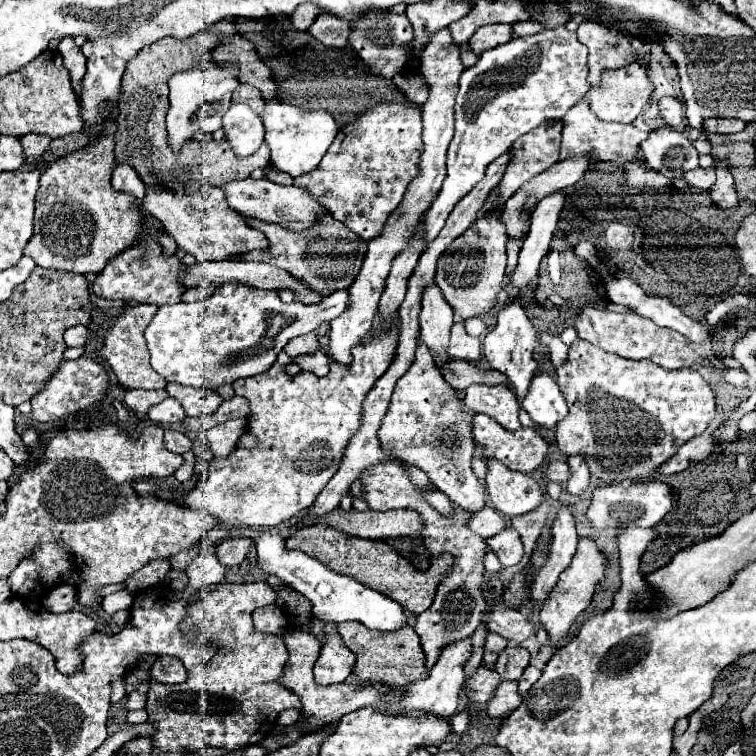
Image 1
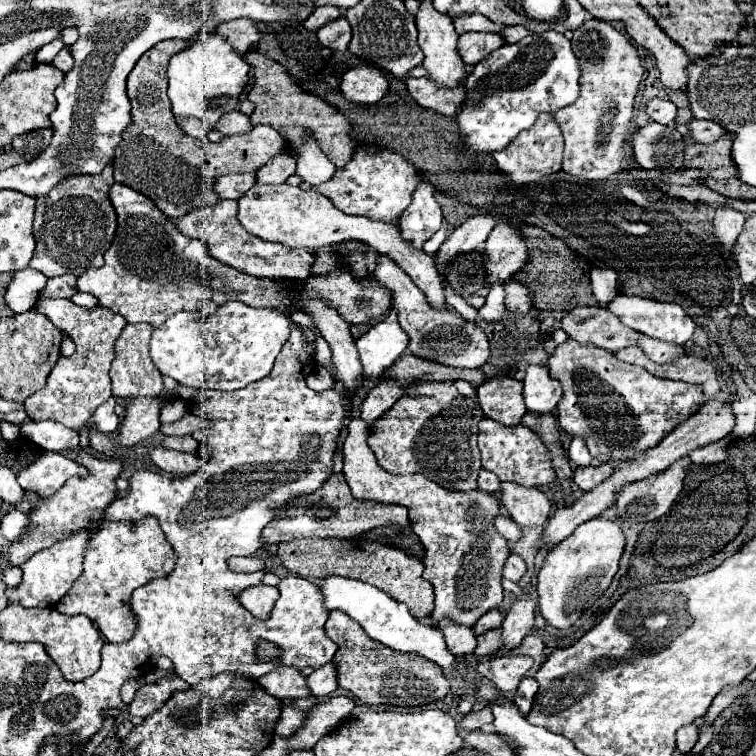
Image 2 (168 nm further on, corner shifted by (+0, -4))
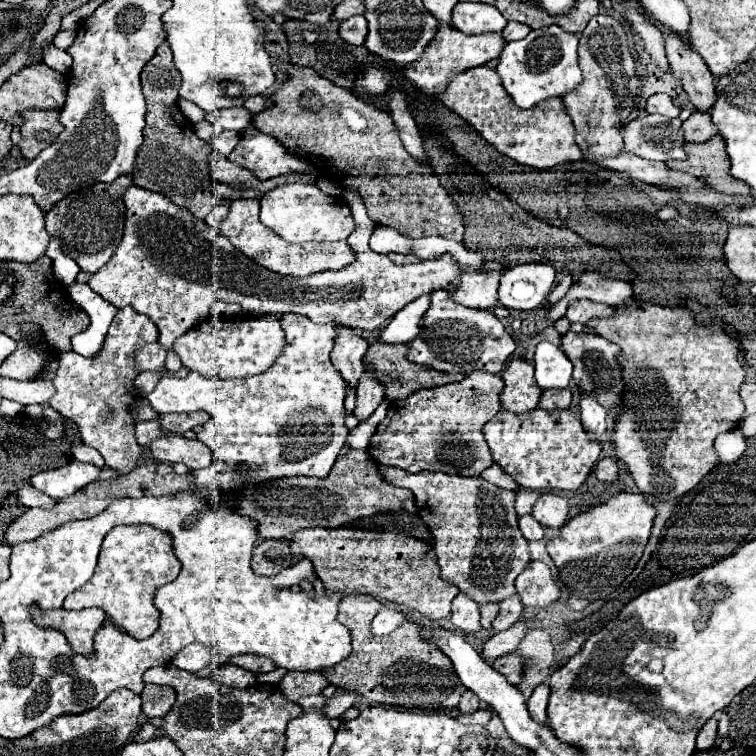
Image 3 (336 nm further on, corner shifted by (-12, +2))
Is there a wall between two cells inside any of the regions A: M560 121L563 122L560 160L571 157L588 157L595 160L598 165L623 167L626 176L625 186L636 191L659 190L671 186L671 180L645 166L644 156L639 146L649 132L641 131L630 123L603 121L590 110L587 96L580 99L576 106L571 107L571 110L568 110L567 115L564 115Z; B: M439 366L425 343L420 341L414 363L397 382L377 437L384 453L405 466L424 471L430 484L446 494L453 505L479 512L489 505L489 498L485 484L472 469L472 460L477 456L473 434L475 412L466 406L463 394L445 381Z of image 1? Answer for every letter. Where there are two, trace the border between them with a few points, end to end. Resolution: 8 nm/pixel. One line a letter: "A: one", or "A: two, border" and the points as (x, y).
A: two, border (639, 150), (637, 152), (637, 161), (625, 162), (621, 166)
B: one

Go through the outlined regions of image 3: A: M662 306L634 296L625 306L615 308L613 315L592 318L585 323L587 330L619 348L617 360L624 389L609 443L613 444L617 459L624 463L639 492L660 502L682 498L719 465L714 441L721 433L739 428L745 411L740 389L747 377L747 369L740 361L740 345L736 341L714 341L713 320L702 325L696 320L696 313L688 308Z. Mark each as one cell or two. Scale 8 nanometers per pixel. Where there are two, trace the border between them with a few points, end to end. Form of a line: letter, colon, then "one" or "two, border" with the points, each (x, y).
A: one

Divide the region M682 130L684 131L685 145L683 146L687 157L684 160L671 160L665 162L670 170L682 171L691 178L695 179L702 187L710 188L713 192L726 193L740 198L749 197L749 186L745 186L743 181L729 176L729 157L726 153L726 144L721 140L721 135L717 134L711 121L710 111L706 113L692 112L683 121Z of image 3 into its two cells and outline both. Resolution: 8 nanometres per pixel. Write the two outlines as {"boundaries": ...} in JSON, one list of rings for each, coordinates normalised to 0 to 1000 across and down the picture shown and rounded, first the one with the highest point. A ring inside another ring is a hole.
{"boundaries":[[[[939,147],[915,148],[910,157],[903,160],[902,172],[906,188],[911,189],[931,189],[931,187],[937,187],[938,181],[948,177],[948,169],[940,160]]],[[[944,177],[931,189],[906,188],[903,196],[909,205],[905,212],[880,214],[886,225],[910,230],[929,247],[939,249],[943,254],[985,263],[991,261],[991,246],[963,230],[964,208],[952,177]]]]}

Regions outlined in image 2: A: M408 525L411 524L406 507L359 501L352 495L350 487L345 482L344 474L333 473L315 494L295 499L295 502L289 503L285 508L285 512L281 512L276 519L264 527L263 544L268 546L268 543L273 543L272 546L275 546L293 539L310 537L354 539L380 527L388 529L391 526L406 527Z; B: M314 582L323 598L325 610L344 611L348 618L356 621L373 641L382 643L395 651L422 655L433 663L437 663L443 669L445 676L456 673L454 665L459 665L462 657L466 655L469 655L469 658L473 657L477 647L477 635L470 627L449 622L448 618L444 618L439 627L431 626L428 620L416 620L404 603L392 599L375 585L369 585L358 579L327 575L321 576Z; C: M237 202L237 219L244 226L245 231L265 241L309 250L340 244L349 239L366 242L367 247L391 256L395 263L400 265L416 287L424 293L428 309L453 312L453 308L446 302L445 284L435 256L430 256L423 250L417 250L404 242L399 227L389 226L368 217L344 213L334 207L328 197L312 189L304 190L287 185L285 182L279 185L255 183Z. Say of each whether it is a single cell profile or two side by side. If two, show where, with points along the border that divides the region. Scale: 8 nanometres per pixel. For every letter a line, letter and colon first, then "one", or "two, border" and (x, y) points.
A: one
B: two, border (439, 627), (445, 647), (458, 662)
C: one

